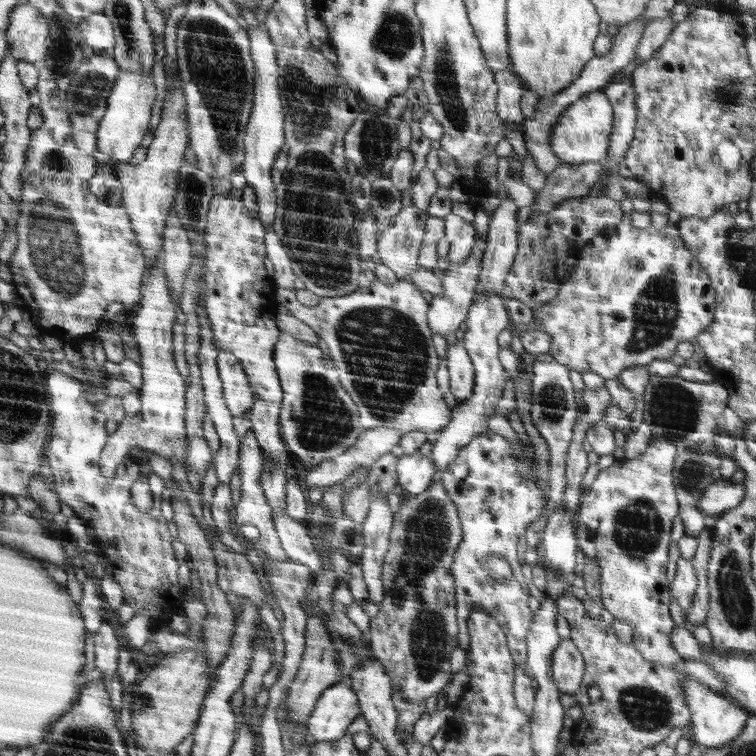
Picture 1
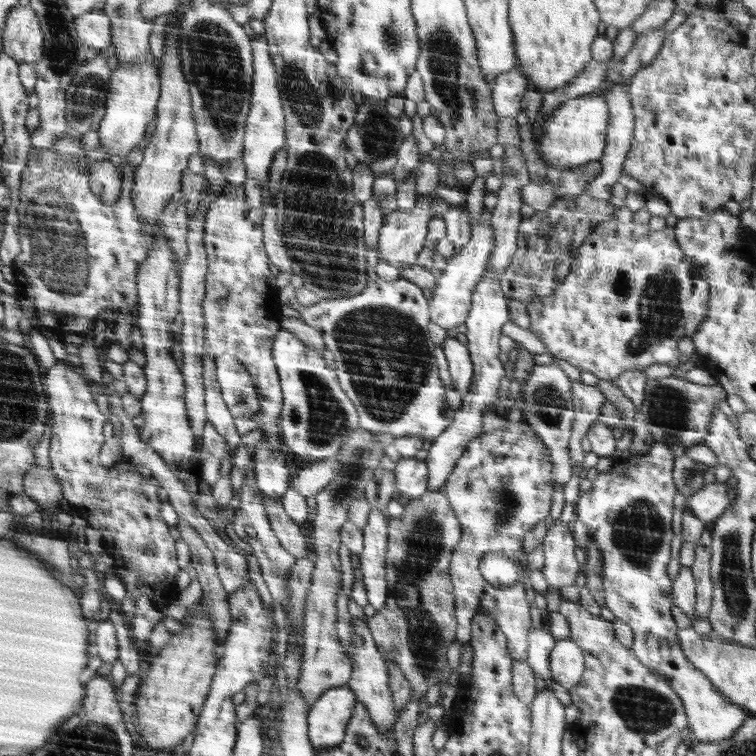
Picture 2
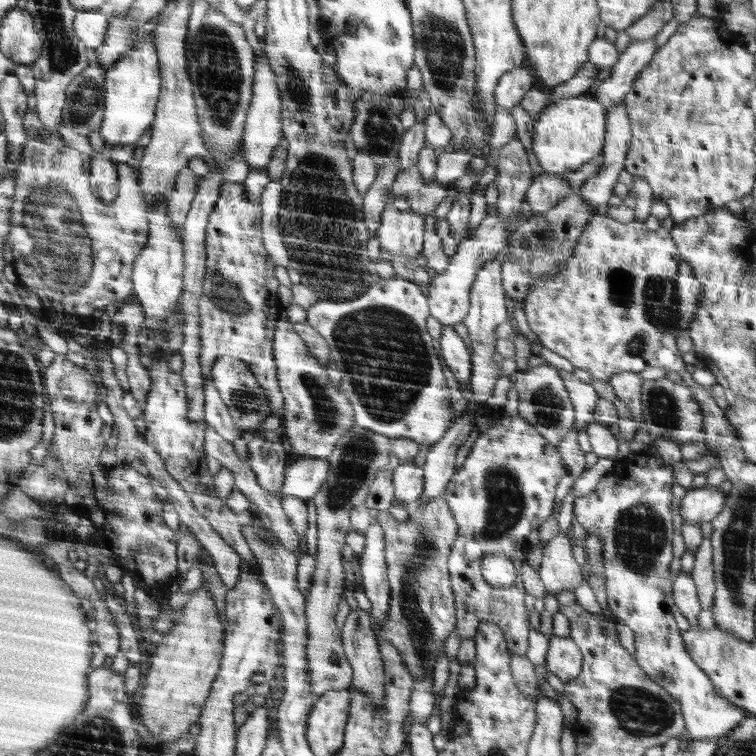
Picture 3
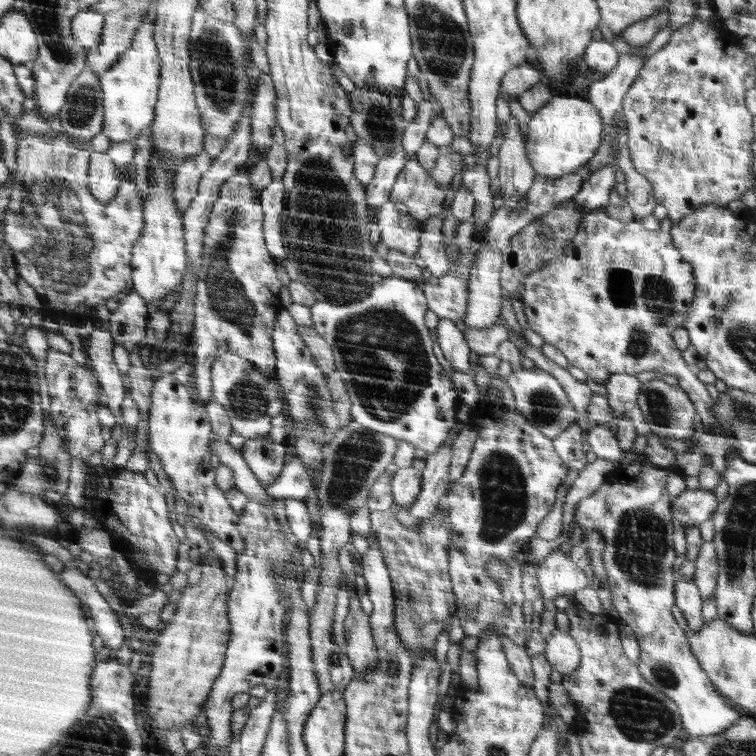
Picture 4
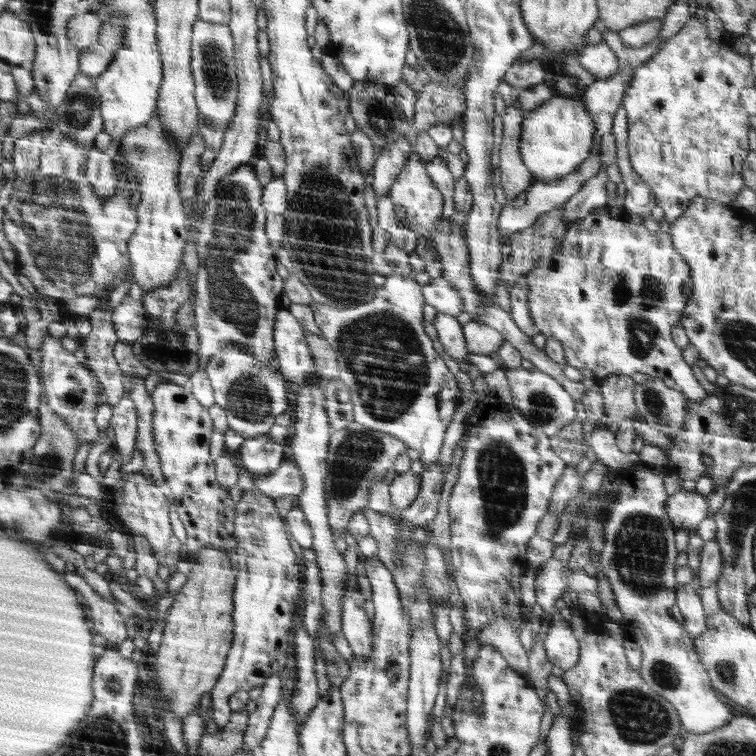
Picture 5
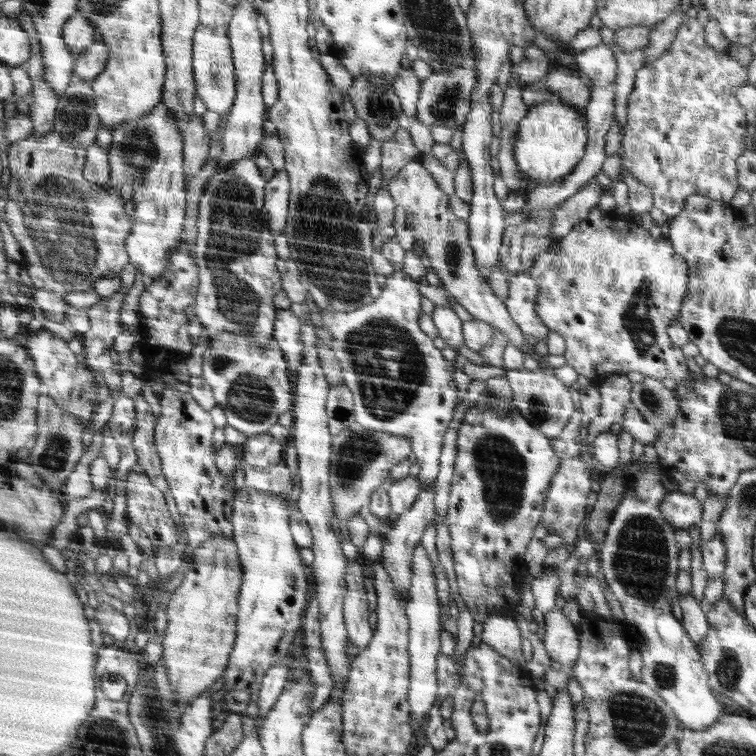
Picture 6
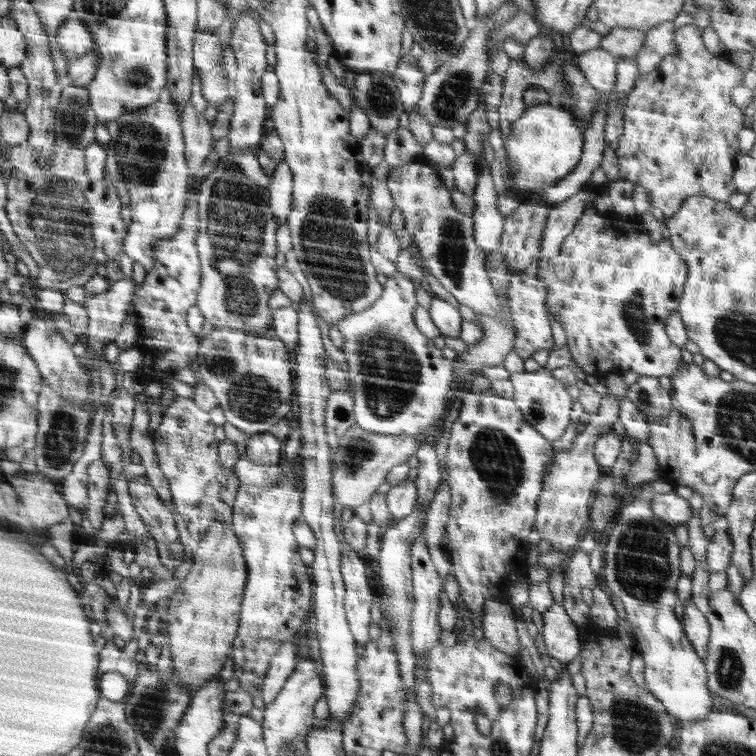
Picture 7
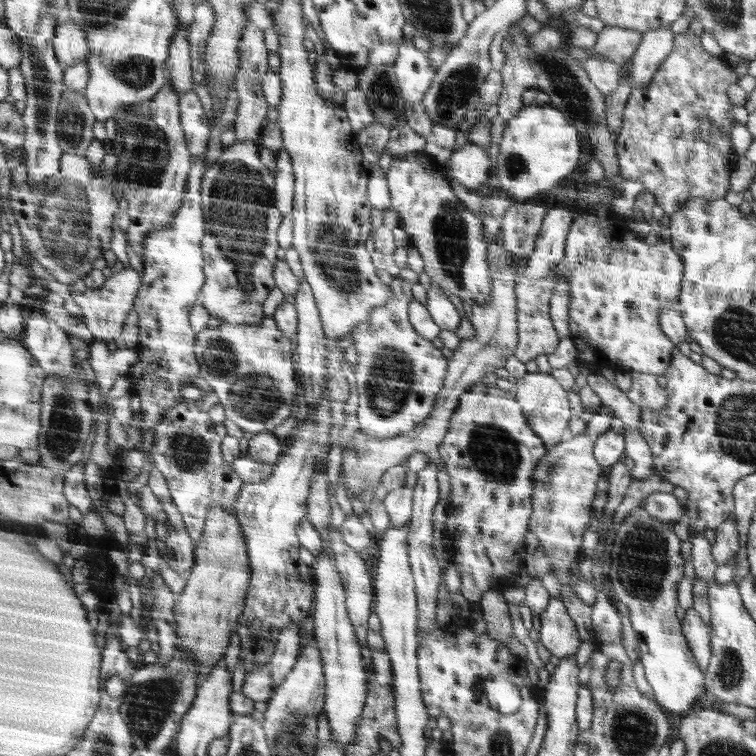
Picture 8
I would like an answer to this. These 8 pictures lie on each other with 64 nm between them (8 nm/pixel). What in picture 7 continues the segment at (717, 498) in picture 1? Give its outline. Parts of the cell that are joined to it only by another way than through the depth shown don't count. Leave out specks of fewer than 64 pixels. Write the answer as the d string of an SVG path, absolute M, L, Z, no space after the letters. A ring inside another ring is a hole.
M674 490L665 494L656 493L650 501L650 508L658 518L674 526L684 522L688 524L693 514L693 509L688 506L686 499L676 494Z

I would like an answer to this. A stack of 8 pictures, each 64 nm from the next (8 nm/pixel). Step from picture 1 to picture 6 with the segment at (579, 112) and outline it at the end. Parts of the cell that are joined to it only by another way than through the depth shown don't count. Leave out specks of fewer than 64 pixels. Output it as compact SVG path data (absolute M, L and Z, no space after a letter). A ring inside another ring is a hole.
M548 101L528 108L513 140L514 159L524 178L523 190L546 187L571 175L585 157L588 134L589 126L582 122L578 110L564 102Z

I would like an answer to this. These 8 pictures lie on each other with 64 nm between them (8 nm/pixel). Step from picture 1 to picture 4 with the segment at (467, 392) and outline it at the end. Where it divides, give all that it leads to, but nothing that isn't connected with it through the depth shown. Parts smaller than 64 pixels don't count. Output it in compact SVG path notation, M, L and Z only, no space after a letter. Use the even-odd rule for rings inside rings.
M439 318L437 326L438 344L448 362L455 370L470 373L470 350L464 334L448 318Z

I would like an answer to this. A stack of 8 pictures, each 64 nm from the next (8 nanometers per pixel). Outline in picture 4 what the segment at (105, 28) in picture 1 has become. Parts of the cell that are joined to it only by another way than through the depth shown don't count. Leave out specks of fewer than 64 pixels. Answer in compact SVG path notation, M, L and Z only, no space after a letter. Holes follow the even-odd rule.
M94 8L82 11L74 18L74 38L88 50L97 47L104 38L106 19L106 14L104 15Z

